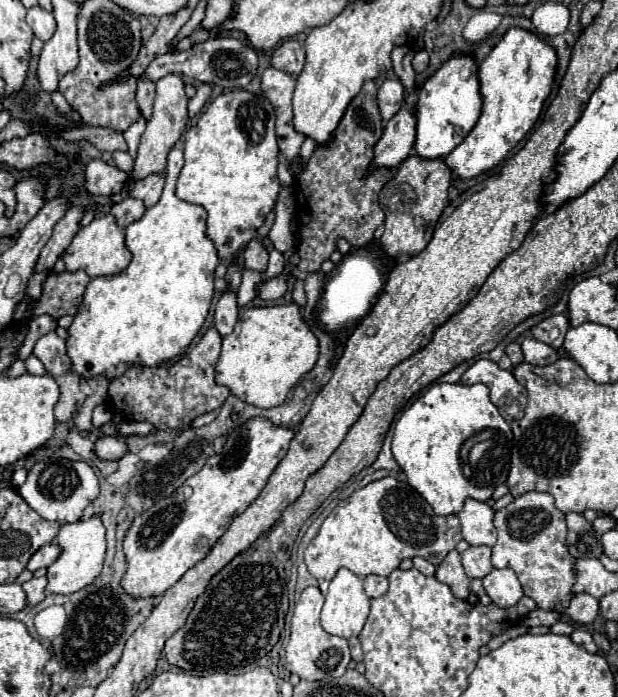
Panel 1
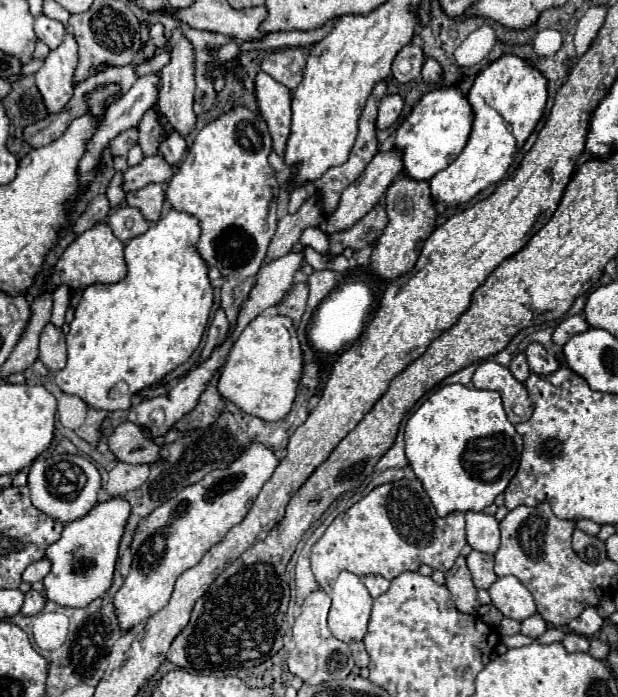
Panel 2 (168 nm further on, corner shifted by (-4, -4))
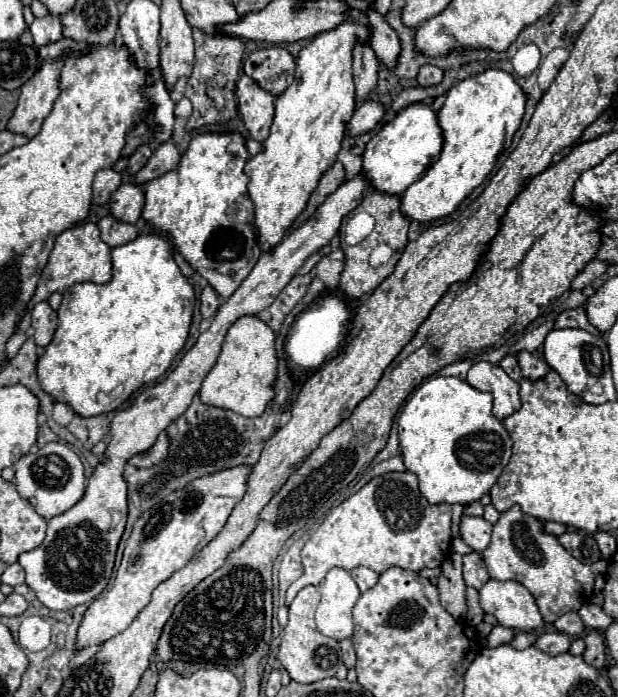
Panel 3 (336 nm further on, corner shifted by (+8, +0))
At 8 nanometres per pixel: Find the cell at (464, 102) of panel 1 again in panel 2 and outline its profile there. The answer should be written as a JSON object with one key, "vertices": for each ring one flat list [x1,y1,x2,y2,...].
{"vertices":[[458,86,438,88,420,98,410,116,400,124,394,138,394,150,402,154,402,172,412,180,430,180,448,168,464,150,472,130,472,108]]}

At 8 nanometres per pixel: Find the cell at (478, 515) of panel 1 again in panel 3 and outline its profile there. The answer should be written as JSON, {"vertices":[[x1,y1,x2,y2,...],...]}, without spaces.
{"vertices":[[464,514,460,520,460,538,474,550,482,552,490,544,490,534,492,534,492,524,486,522,480,516,468,516]]}

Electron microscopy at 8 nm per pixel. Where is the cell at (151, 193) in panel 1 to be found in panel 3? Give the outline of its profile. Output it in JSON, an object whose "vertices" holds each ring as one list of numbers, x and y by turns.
{"vertices":[[122,184,110,198,110,212,122,222,136,224,144,208,144,190,136,184]]}

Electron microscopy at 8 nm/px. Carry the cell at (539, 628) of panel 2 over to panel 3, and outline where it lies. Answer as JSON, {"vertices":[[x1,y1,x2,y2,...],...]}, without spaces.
{"vertices":[[494,626,490,636,486,638,486,646,488,648,498,648,502,644,510,644,514,640,514,630,512,628,504,628,504,626]]}

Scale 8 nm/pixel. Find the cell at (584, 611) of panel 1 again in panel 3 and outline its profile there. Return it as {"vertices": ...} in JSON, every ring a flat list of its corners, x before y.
{"vertices":[[568,612,564,616,560,616,556,622,554,622,556,630,564,632,564,634,572,634,572,636,578,636,582,634,586,628,584,628,584,622,580,620,578,612]]}

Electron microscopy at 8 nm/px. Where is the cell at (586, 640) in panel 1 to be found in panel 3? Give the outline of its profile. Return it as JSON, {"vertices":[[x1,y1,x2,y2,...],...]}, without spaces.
{"vertices":[[546,632,546,634,538,636,534,646,548,652,548,654,552,654,552,656,556,656,556,654,562,654,570,648,570,638,562,632]]}

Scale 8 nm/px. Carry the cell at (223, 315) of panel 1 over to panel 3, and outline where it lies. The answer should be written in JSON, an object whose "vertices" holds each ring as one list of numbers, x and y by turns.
{"vertices":[[202,132,196,134,186,152,180,158,178,168,166,172,148,182,146,186,146,206,142,216,152,222,158,234,168,236,176,250,190,262,190,266,202,274,208,284,218,292,222,300,230,298,230,294,240,286,240,282,248,276,262,250,258,248,254,222,254,204,248,200,248,176,244,174,244,164,250,160,246,150,246,140,240,132]]}

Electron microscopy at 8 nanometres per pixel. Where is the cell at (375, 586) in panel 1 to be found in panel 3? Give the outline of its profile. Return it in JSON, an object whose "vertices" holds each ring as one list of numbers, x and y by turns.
{"vertices":[[364,566,350,570,350,576,352,576,354,582,358,584,360,592,366,592,368,588,372,588,372,586,378,582,378,574,376,574,374,570,370,570,370,568,364,568]]}

